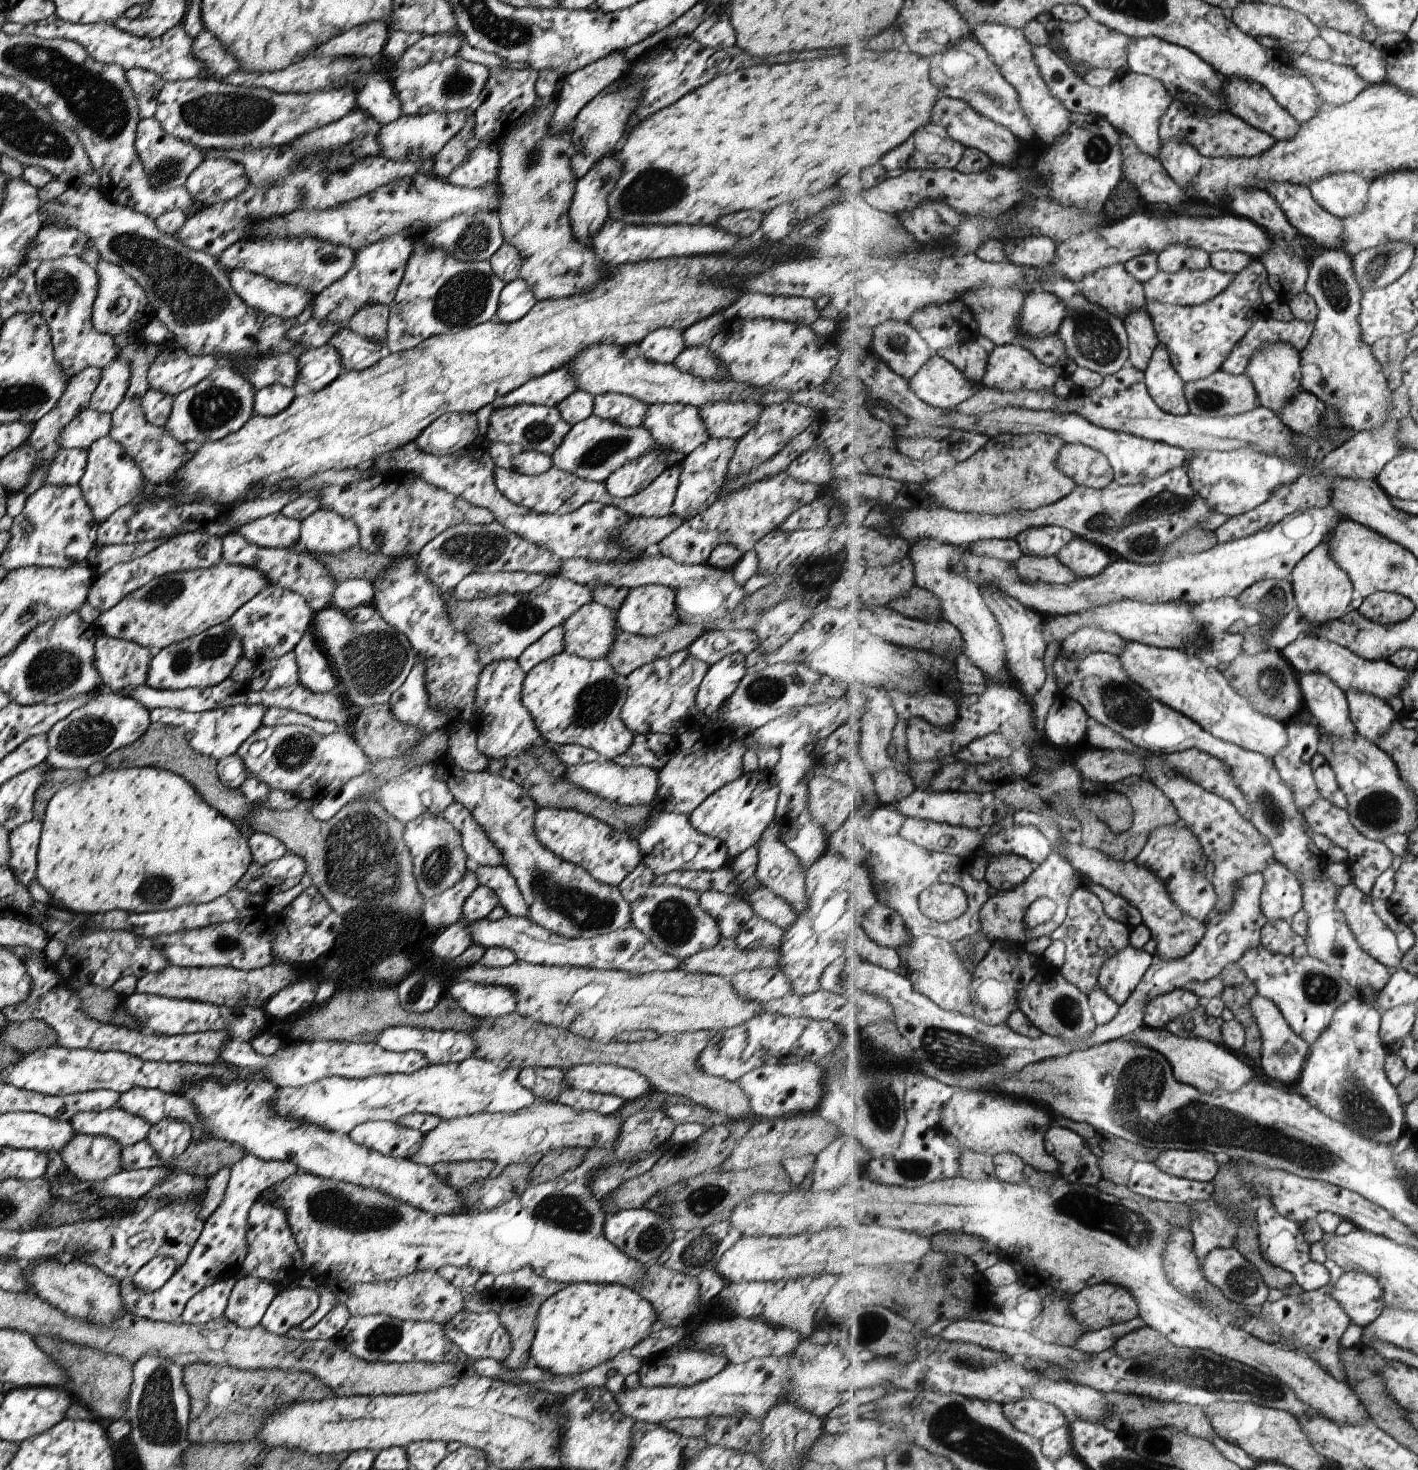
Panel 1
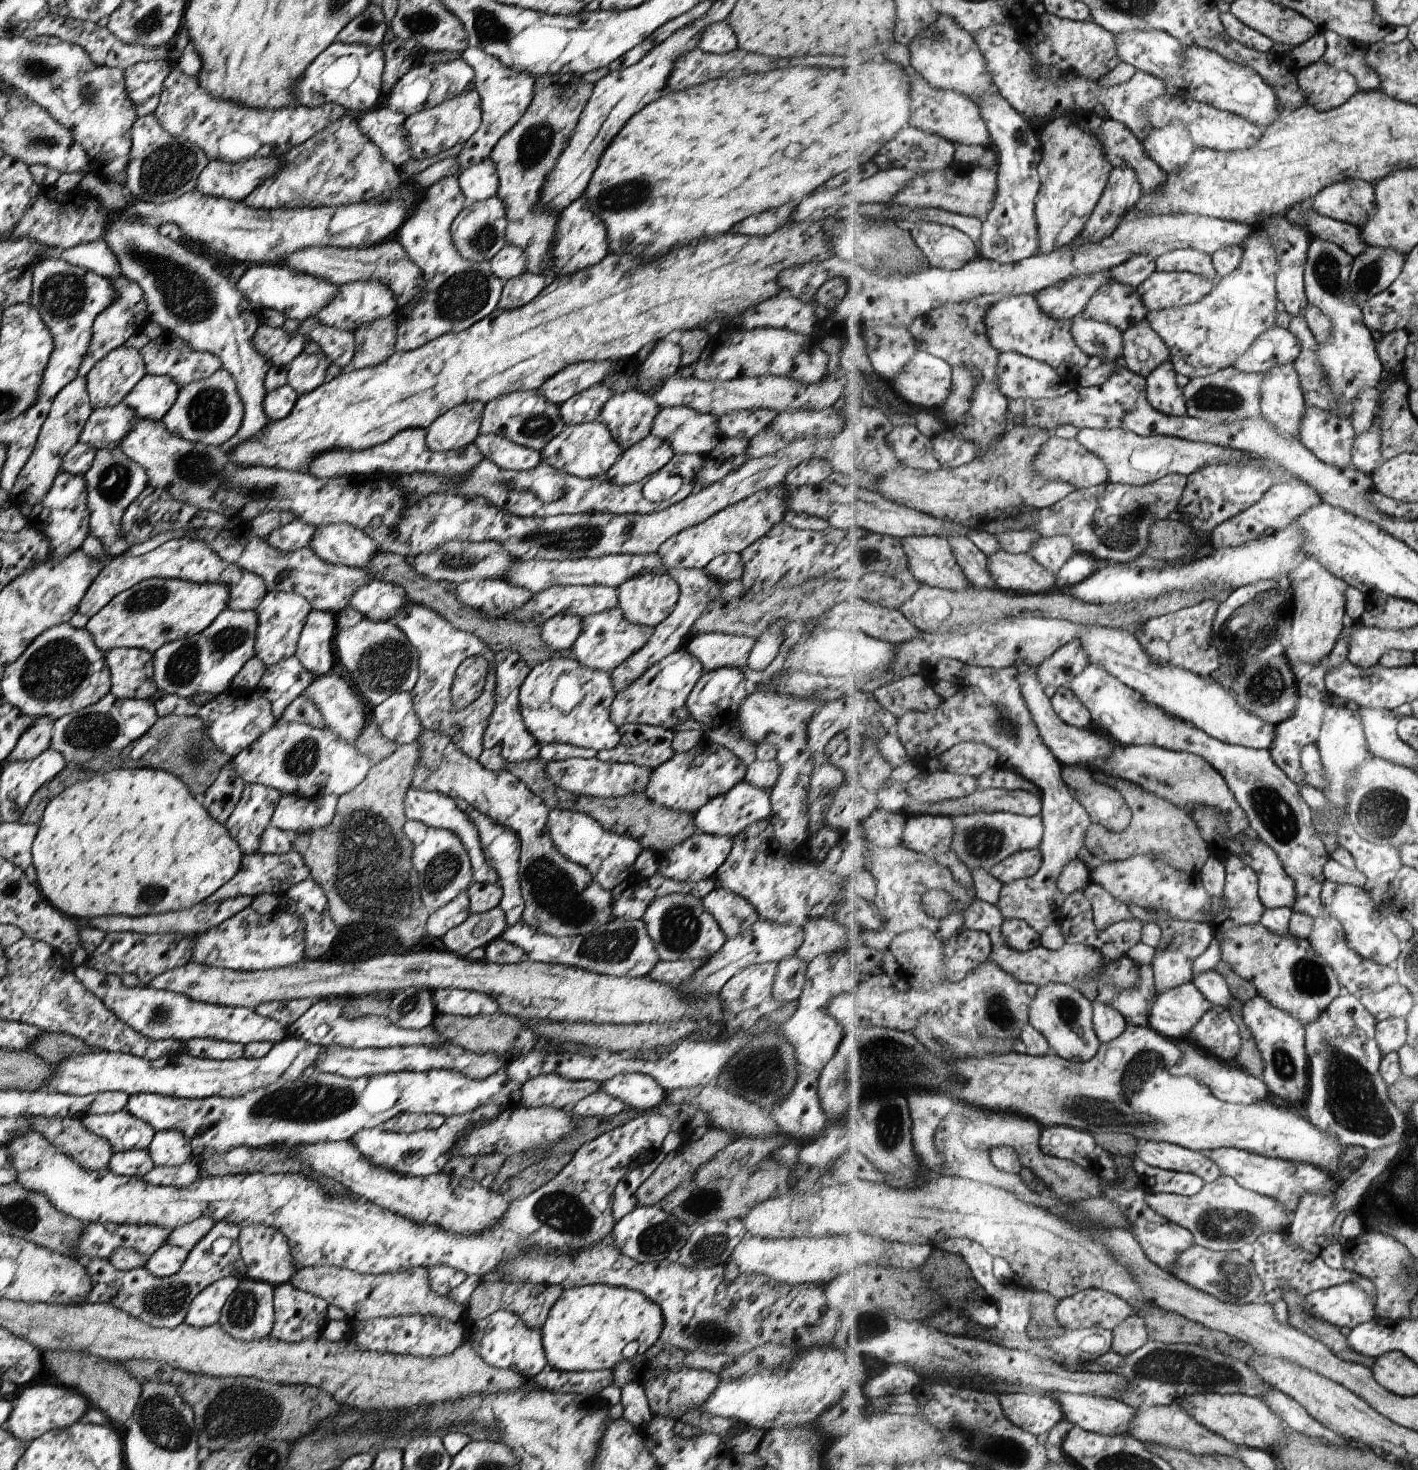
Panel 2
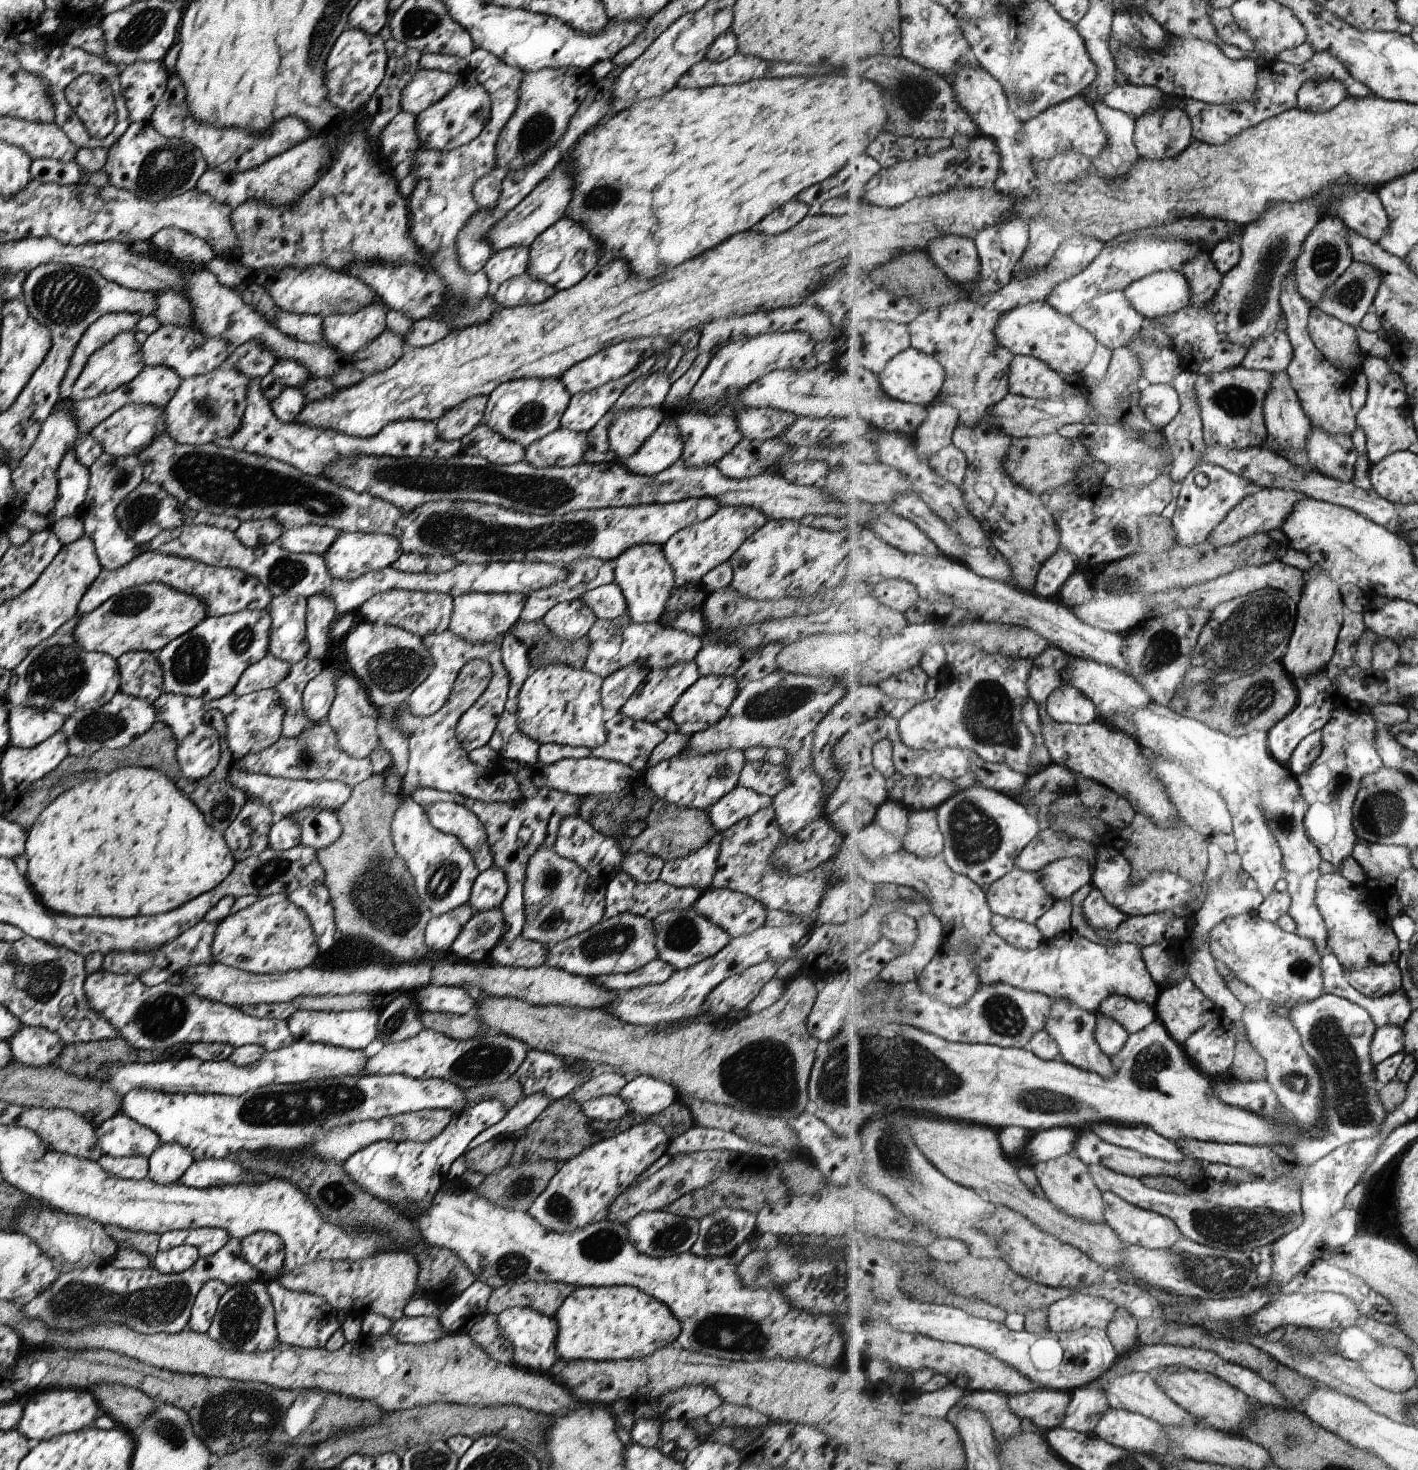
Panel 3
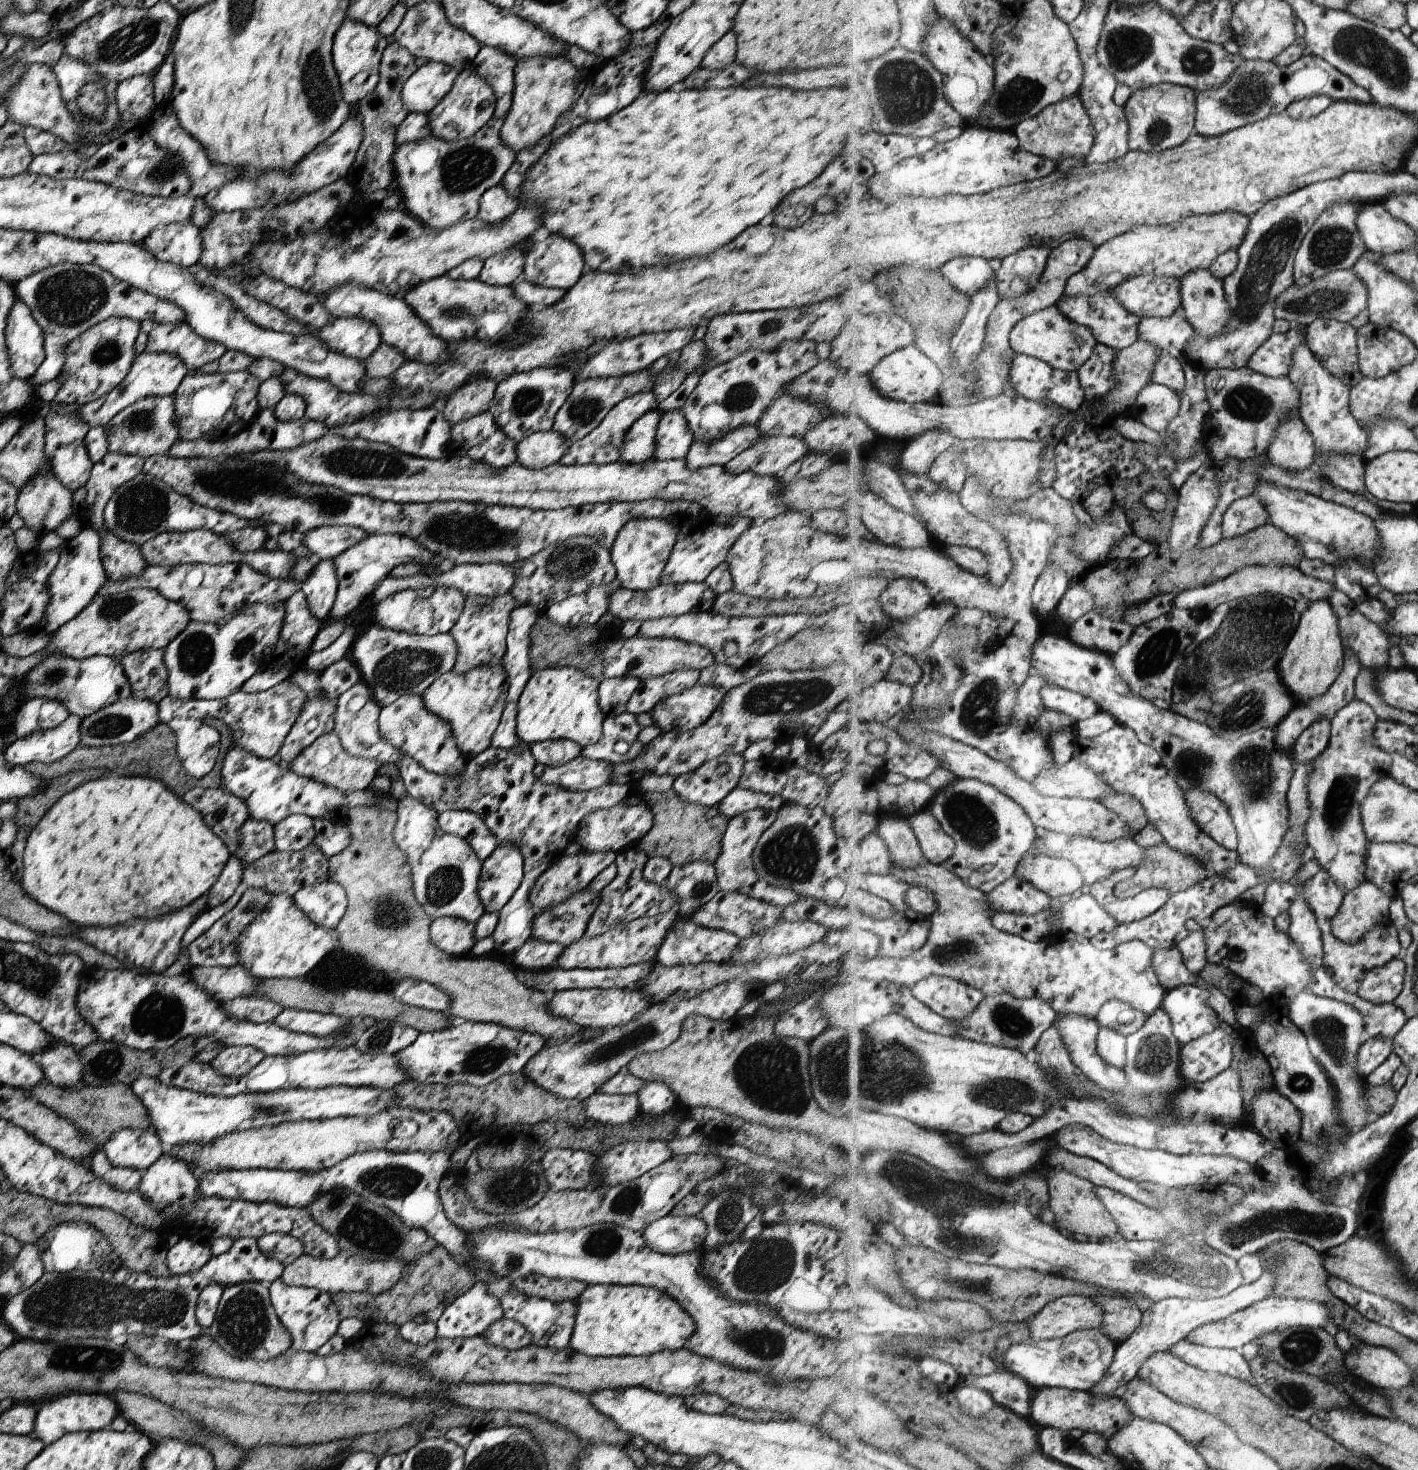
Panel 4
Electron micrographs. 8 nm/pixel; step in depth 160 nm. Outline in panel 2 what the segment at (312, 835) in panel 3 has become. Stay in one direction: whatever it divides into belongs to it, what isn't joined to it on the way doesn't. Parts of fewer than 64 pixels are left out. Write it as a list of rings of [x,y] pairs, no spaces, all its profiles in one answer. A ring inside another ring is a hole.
[[[283,794],[280,796],[279,802],[277,802],[275,806],[270,824],[285,832],[288,832],[289,828],[295,830],[295,832],[317,831],[317,828],[323,828],[323,826],[327,826],[329,822],[332,822],[337,800],[338,796],[333,794],[313,799],[295,798],[295,795]]]

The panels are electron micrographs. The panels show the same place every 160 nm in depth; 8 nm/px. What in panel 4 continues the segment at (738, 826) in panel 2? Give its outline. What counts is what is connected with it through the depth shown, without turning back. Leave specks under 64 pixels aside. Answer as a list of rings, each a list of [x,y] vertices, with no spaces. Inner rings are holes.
[[[733,788],[718,802],[718,811],[729,820],[732,816],[753,809],[776,811],[783,803],[778,794],[765,794],[749,789]]]

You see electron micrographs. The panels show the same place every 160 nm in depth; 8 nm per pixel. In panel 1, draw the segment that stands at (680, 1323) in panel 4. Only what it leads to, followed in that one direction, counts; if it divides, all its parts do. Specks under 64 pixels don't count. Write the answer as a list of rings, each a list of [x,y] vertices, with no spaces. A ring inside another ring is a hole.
[[[580,1282],[565,1285],[539,1305],[529,1349],[531,1363],[550,1372],[552,1376],[571,1376],[611,1360],[621,1350],[631,1350],[657,1327],[656,1312],[641,1295],[633,1288],[618,1284]]]

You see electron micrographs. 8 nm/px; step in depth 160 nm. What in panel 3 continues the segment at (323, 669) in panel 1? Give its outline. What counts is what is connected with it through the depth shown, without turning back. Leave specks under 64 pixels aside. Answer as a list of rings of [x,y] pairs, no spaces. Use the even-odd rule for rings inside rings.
[[[315,593],[306,599],[306,641],[308,642],[308,659],[324,662],[331,625],[337,617],[331,597],[323,593]]]

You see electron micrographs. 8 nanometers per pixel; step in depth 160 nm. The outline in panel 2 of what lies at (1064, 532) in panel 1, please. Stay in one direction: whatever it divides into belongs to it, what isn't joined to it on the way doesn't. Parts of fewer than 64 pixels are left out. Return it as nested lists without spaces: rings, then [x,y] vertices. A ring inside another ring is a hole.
[[[1059,534],[1037,540],[1037,544],[1029,550],[1028,554],[1041,566],[1045,566],[1047,570],[1058,574],[1061,568],[1065,566],[1065,562],[1069,562],[1073,558],[1073,554],[1076,553],[1071,536]]]

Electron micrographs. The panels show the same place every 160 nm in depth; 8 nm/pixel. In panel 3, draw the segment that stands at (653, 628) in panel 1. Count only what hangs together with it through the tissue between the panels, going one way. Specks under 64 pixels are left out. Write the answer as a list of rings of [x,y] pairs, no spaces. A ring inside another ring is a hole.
[[[639,544],[621,552],[613,561],[612,575],[614,583],[625,600],[625,610],[634,624],[656,622],[665,613],[665,604],[675,588],[677,581],[671,566],[661,552],[661,546],[655,544]]]

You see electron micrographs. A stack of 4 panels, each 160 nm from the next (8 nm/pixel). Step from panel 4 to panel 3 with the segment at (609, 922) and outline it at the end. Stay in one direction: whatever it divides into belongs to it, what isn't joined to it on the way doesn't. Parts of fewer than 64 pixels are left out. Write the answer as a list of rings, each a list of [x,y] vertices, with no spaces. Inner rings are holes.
[[[619,871],[613,878],[604,883],[606,892],[604,893],[604,914],[602,919],[609,919],[623,912],[645,917],[649,920],[655,918],[661,912],[670,910],[683,910],[692,906],[702,893],[692,887],[673,887],[665,882],[651,882],[651,884],[633,883],[632,879]]]

